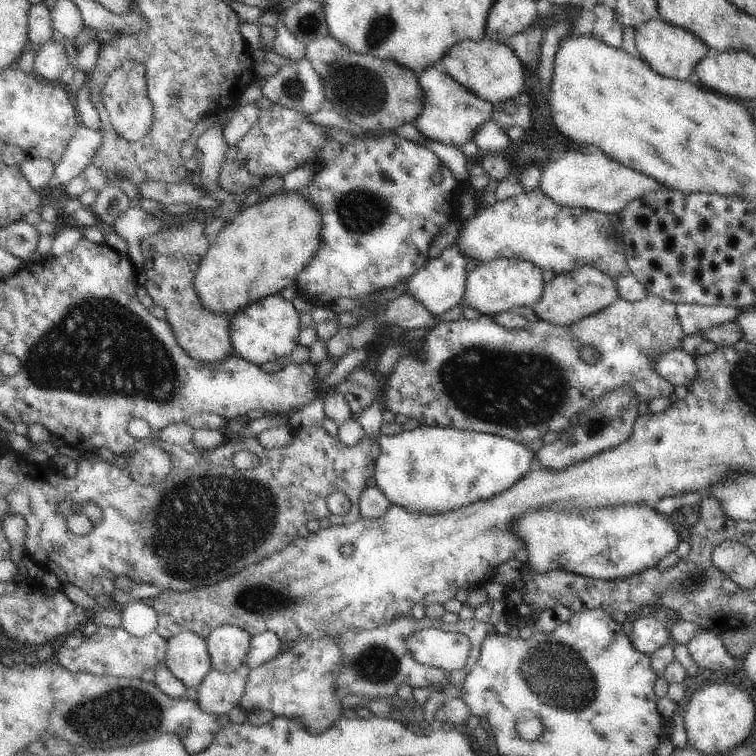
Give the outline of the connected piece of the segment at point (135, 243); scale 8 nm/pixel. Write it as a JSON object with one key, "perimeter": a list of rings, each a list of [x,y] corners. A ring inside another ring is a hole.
{"perimeter":[[[138,205],[128,207],[128,210],[113,222],[113,230],[128,244],[127,254],[136,269],[144,266],[141,240],[164,225],[160,219],[143,211]]]}

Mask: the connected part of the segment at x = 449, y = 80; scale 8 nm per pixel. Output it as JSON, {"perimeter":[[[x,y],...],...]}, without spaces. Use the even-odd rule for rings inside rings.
{"perimeter":[[[432,65],[419,76],[419,83],[425,92],[423,113],[416,119],[415,126],[427,138],[461,147],[473,141],[474,135],[493,119],[496,107],[476,96],[471,90],[454,80],[441,66]]]}

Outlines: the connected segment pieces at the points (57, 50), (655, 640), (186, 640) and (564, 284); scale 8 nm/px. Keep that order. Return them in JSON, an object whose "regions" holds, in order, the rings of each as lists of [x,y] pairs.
{"regions":[[[[46,41],[46,44],[36,51],[33,72],[42,80],[58,83],[62,72],[71,65],[65,45],[61,42]]],[[[646,616],[633,621],[633,630],[629,637],[637,651],[648,655],[660,650],[671,640],[665,621],[658,616]]],[[[184,631],[167,639],[163,666],[188,688],[197,689],[212,667],[207,639],[192,631]]],[[[584,265],[576,272],[556,275],[550,283],[546,283],[542,298],[533,308],[543,321],[570,326],[610,306],[619,297],[615,282],[600,269]]]]}

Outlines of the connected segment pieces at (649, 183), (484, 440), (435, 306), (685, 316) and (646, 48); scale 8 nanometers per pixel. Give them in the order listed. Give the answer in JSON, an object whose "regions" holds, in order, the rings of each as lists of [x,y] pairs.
{"regions":[[[[598,150],[596,154],[582,154],[580,151],[562,153],[542,170],[538,189],[562,206],[587,208],[619,215],[633,200],[664,188],[666,186],[658,180],[644,176],[636,170],[624,168],[620,162],[610,160]]],[[[420,425],[411,431],[402,431],[393,437],[381,433],[379,436],[380,454],[375,462],[376,486],[391,502],[405,508],[408,512],[423,515],[453,513],[460,507],[473,505],[506,492],[524,475],[534,468],[535,454],[524,445],[490,433],[477,433],[451,429],[448,427],[429,427]]],[[[454,241],[440,256],[429,259],[418,272],[408,278],[408,293],[413,294],[435,317],[442,317],[462,300],[470,266],[459,242]]],[[[678,303],[675,309],[686,336],[702,335],[723,324],[734,323],[741,316],[741,310],[722,305],[707,307]]],[[[659,16],[636,27],[636,47],[642,60],[646,61],[660,76],[676,80],[688,80],[695,68],[708,54],[708,47],[690,31],[664,22]]]]}

